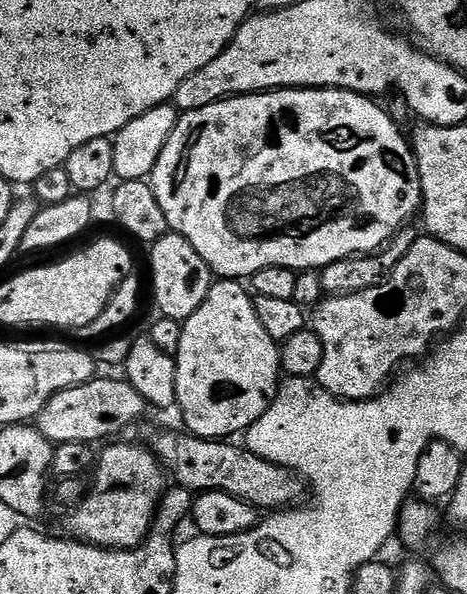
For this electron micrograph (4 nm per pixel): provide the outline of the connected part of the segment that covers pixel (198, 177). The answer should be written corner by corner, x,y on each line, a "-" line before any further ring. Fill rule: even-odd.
279,88
272,92
254,92
252,94
234,94
223,100
216,100
214,104
203,106
194,112
184,113
178,119
175,130
171,134
171,138
167,138
167,146
163,146
163,154
159,154
159,162
155,162
155,170
151,177
151,183
155,190
155,198
159,198
159,207
163,210
163,214
167,214
167,222
170,229
176,235
187,238
187,242
191,242
191,246
195,246
195,250
199,254
199,258
203,258
203,262
207,262
209,269
218,277
227,280
240,281
242,278
252,278
259,270
267,270
267,266
283,266
294,270
320,270
325,268
331,262
339,262
356,258
358,256
368,256
374,252
381,251
402,228
410,223
409,219
415,217
421,210
421,183
419,182
419,170
417,169
417,159
413,156
413,150
410,141
401,133
401,128
380,108
376,99
368,96
361,96
357,92
345,92
341,88

